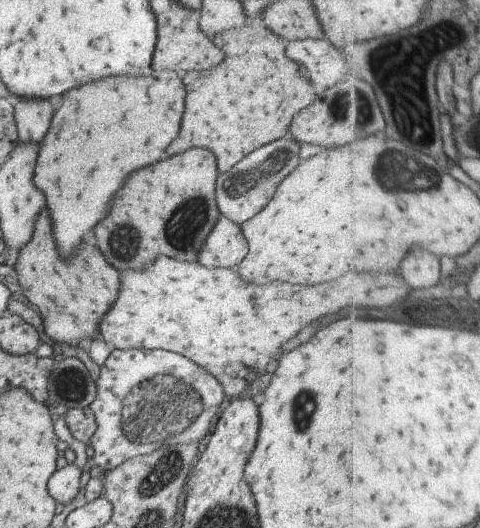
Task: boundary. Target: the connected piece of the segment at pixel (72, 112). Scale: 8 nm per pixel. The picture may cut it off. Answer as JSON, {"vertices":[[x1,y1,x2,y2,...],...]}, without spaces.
{"vertices":[[162,70,162,72,154,72,154,74,148,74,148,76,134,76,134,78,132,76,118,76,118,78,116,76,108,76,108,80,96,80,92,84,86,84,86,86,68,90,66,94,60,94,60,106,54,108,48,132,44,134,44,140,37,147,38,158,36,158,36,168,34,168,34,176,32,176,34,186,38,186,38,190,46,196,46,206,50,210,50,220,52,220,52,232,54,232,54,240,56,240,60,256,68,256,72,252,72,248,86,236,86,232,106,214,106,202,116,192,116,188,120,186,122,178,128,172,132,172,136,168,142,168,146,164,152,164,152,162,156,162,156,160,162,158,164,148,170,144,170,140,178,132,182,104,184,104,184,86,182,86,180,78,172,70]]}

